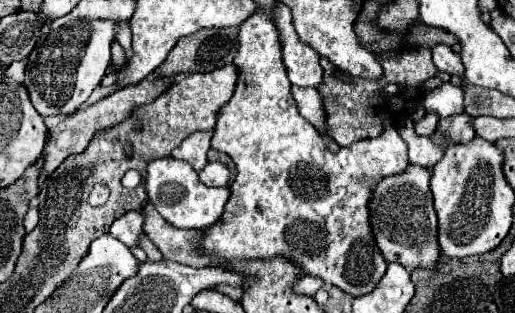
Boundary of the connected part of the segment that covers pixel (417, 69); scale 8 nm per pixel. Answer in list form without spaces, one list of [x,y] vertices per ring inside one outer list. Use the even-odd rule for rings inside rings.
[[[417,47],[407,51],[379,51],[377,61],[383,67],[381,79],[361,79],[361,77],[349,77],[349,81],[343,81],[343,75],[339,69],[327,59],[321,57],[321,67],[325,73],[325,81],[319,87],[319,93],[323,97],[323,105],[327,111],[327,125],[329,125],[329,137],[337,141],[341,147],[349,147],[355,141],[379,137],[385,129],[385,121],[397,123],[403,117],[409,117],[413,107],[423,97],[423,83],[431,77],[439,77],[441,81],[449,81],[451,75],[439,71],[431,61],[431,49],[429,47]],[[393,83],[399,87],[397,95],[385,95],[383,89]]]

